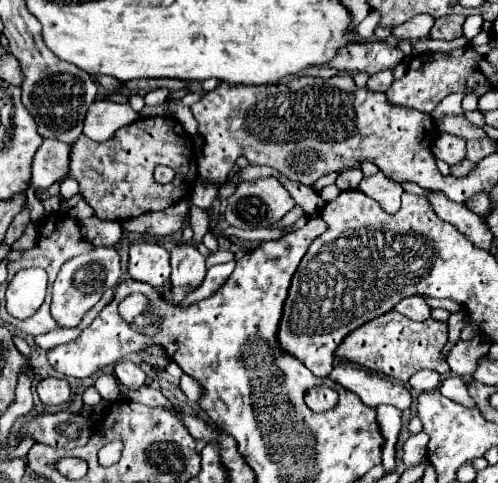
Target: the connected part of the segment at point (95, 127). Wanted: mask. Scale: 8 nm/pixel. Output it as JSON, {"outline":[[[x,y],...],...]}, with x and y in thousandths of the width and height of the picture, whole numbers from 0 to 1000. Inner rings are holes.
{"outline":[[[191,207],[171,240],[167,277],[191,294],[223,290],[223,282],[263,253],[279,248],[279,236],[259,215],[231,215],[215,207]]]}

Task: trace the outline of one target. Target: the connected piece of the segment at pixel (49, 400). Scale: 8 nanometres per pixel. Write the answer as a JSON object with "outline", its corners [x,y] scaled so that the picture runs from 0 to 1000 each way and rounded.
{"outline":[[[90,783],[74,795],[74,816],[90,841],[118,841],[143,828],[143,803],[131,783]]]}

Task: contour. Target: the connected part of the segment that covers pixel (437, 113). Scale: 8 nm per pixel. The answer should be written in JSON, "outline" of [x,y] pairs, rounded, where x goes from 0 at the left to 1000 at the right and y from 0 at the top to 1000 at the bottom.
{"outline":[[[930,193],[904,195],[894,201],[865,234],[867,244],[882,246],[896,238],[930,238],[932,230],[926,222],[926,209],[934,197]]]}

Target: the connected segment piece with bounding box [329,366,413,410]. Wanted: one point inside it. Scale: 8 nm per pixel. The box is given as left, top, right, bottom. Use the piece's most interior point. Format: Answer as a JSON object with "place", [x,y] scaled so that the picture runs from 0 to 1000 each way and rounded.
{"place":[747,805]}

